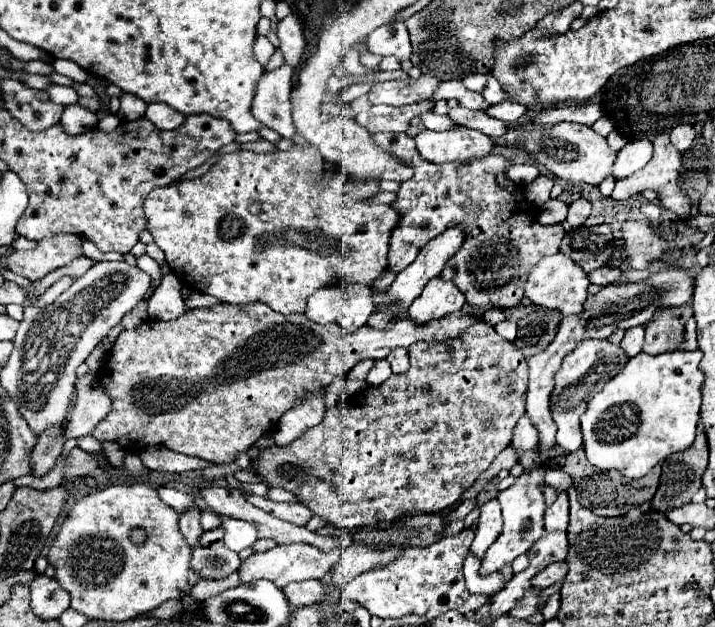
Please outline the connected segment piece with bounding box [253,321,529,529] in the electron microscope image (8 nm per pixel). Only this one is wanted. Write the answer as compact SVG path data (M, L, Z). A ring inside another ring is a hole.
M475 323L461 335L461 339L449 339L449 343L415 343L409 347L411 357L411 369L405 375L391 375L383 385L379 387L367 387L359 395L349 397L347 401L339 403L333 409L325 411L325 419L309 429L301 439L293 441L289 447L269 447L259 461L253 461L253 467L257 473L267 481L269 487L283 487L291 491L293 495L301 497L309 509L315 511L315 515L325 517L337 527L347 529L365 529L365 527L389 527L397 515L403 515L405 511L429 511L429 513L441 513L443 509L455 505L465 489L469 489L475 479L491 465L491 461L509 445L509 439L513 437L513 427L517 425L519 417L525 413L525 393L527 393L527 377L529 377L529 365L521 351L509 343L507 339L501 339L495 329L489 323Z

